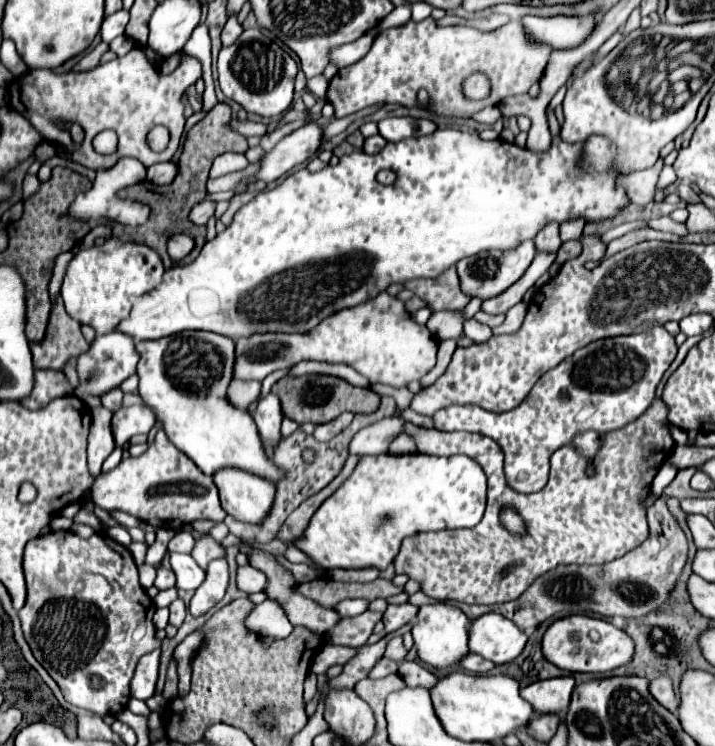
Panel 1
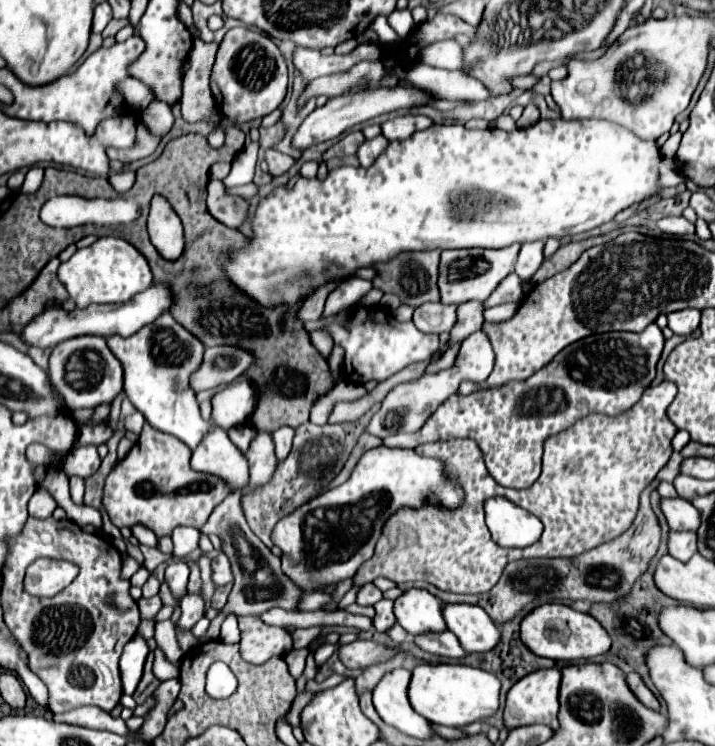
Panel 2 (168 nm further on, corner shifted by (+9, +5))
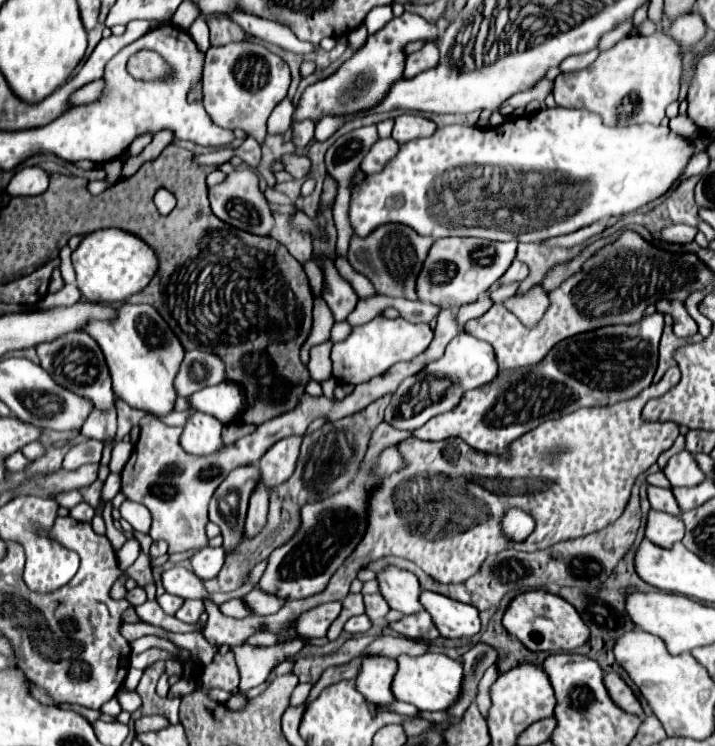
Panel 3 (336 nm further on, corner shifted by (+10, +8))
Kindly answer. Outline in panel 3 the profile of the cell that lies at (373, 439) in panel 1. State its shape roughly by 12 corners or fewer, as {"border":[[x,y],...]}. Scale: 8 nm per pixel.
{"border":[[464,331],[406,377],[384,421],[414,431],[498,373],[492,345]]}

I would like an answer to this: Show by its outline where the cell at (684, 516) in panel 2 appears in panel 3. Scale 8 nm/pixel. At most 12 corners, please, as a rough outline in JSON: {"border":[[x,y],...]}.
{"border":[[648,487],[652,509],[676,517],[682,509],[672,489]]}

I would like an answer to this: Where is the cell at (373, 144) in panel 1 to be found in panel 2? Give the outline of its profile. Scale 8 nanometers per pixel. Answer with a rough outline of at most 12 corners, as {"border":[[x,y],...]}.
{"border":[[385,136],[365,140],[357,152],[363,168],[369,168],[385,150]]}

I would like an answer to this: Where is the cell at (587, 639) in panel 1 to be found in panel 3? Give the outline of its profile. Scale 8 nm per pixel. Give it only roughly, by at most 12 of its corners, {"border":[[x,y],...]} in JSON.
{"border":[[542,589],[518,595],[502,625],[530,651],[590,641],[580,613]]}

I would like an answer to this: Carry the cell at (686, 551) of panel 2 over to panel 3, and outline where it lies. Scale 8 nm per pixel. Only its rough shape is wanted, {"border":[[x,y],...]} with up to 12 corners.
{"border":[[648,513],[646,539],[672,547],[684,539],[682,519]]}

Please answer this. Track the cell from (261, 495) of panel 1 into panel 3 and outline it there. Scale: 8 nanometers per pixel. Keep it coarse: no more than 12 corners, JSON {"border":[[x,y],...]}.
{"border":[[198,411],[188,419],[180,445],[198,457],[226,445],[224,425]]}

